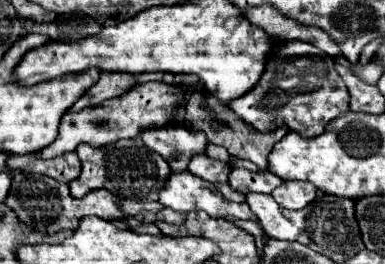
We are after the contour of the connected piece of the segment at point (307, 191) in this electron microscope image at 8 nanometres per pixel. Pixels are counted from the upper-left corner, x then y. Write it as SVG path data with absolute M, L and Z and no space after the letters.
M283 182L271 192L271 196L287 210L299 210L307 206L309 202L315 200L315 194L317 194L315 186L307 182Z

